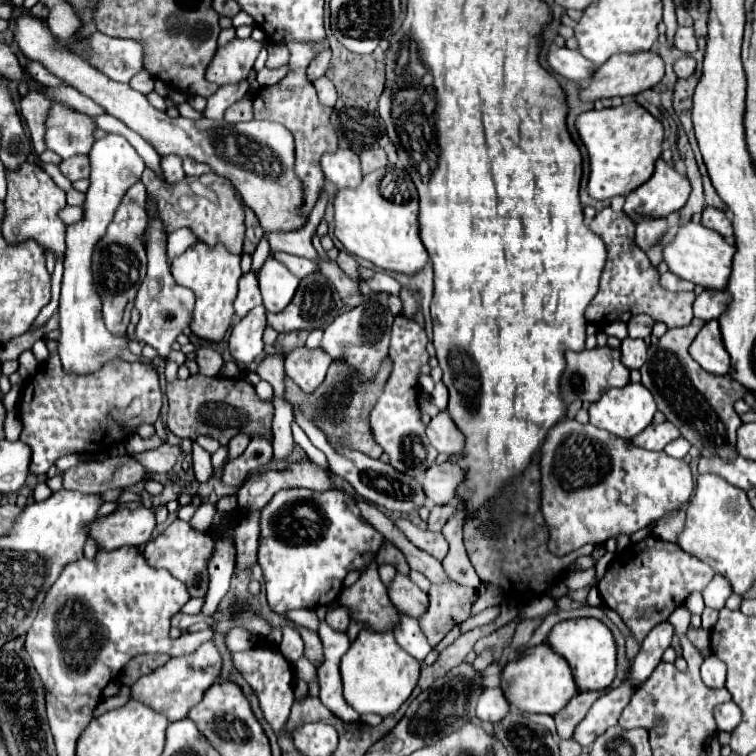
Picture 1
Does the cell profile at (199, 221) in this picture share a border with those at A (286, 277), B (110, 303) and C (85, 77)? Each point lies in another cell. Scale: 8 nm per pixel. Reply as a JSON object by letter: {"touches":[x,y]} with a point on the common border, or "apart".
{"A":"apart","B":{"touches":[144,186]},"C":{"touches":[232,184]}}

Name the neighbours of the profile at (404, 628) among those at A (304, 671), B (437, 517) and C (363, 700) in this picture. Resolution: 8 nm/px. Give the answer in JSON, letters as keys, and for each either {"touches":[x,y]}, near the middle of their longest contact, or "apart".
{"A":"apart","B":"apart","C":{"touches":[404,649]}}

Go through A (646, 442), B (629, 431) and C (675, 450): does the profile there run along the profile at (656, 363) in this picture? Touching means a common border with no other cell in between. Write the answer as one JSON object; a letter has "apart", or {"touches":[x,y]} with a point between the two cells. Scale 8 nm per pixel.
{"A":{"touches":[674,426]},"B":{"touches":[650,394]},"C":{"touches":[686,439]}}

